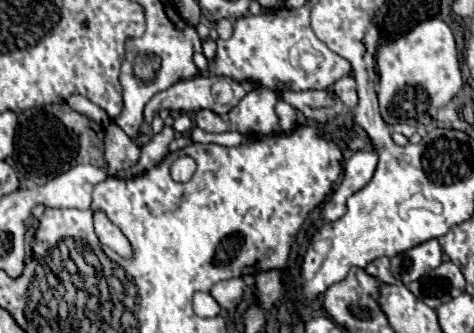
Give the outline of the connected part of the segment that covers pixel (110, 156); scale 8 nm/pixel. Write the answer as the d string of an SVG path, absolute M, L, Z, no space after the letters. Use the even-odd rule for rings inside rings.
M111 122L105 134L105 160L109 164L107 172L111 176L139 160L139 146L133 144L133 140L115 122Z

